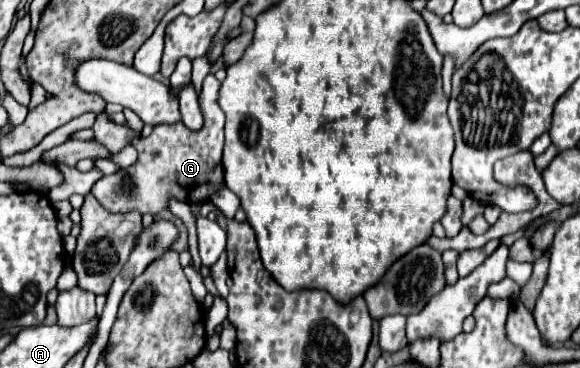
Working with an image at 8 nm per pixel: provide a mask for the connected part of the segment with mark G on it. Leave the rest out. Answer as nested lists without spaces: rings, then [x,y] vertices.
[[[210,73],[200,91],[200,109],[204,125],[198,131],[188,129],[184,123],[156,125],[152,135],[134,137],[132,145],[138,151],[138,161],[128,169],[118,169],[112,175],[104,175],[92,187],[92,195],[110,213],[150,213],[158,215],[168,209],[170,199],[184,203],[206,203],[212,195],[226,189],[222,171],[222,145],[224,145],[224,113],[216,103],[220,81]]]

